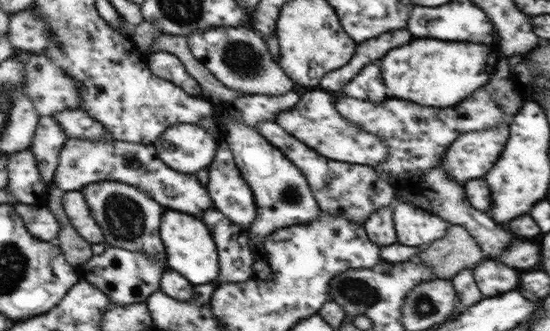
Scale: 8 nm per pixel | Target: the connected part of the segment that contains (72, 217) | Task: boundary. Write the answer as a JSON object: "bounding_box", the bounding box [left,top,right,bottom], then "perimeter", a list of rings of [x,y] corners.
{"bounding_box":[62,191,104,244],"perimeter":[[[80,191],[65,192],[62,196],[62,206],[74,230],[91,244],[104,242],[103,230],[90,214],[90,207]]]}

